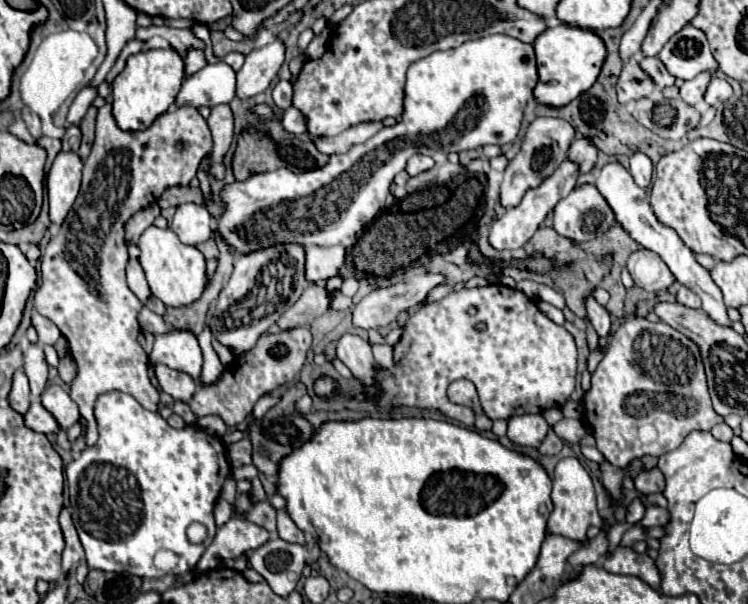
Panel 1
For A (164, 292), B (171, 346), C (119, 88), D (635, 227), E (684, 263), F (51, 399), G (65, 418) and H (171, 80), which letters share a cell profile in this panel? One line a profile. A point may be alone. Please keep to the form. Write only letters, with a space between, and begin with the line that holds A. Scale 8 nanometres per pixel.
A
B
C H
D E
F G

